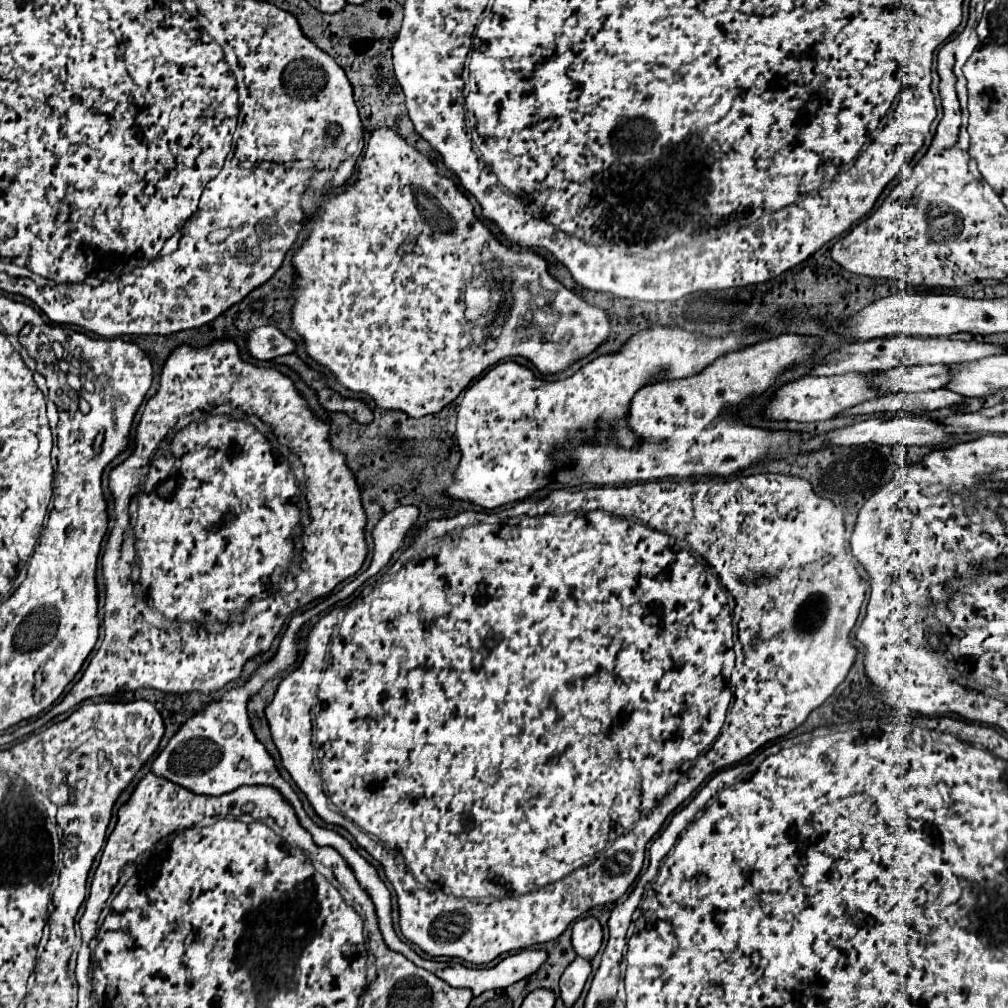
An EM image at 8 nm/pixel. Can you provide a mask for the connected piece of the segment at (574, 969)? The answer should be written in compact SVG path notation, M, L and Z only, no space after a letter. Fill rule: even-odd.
M580 957L574 959L568 969L560 977L560 997L566 1007L572 1007L580 997L584 983L590 975L590 961L582 961Z

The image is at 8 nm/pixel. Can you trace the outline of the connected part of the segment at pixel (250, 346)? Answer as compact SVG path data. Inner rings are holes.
M256 327L246 333L246 351L258 361L270 361L294 351L294 343L276 327Z

